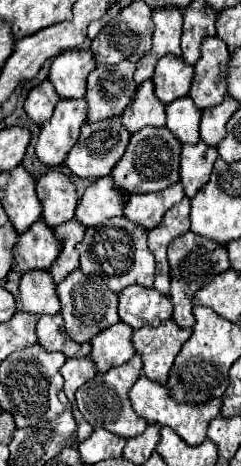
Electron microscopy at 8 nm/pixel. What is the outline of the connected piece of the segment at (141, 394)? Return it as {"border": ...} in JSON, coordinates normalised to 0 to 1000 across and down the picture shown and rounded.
{"border":[[[577,807],[577,815],[560,820],[560,828],[535,841],[544,854],[544,871],[560,884],[577,884],[585,897],[602,897],[618,910],[660,910],[660,914],[701,914],[718,918],[784,957],[826,957],[834,948],[851,948],[851,927],[859,914],[884,897],[909,893],[917,884],[917,858],[892,854],[867,867],[743,867],[726,858],[710,858],[710,850],[693,845],[693,833],[668,828],[660,820],[627,820],[610,807]]]}

